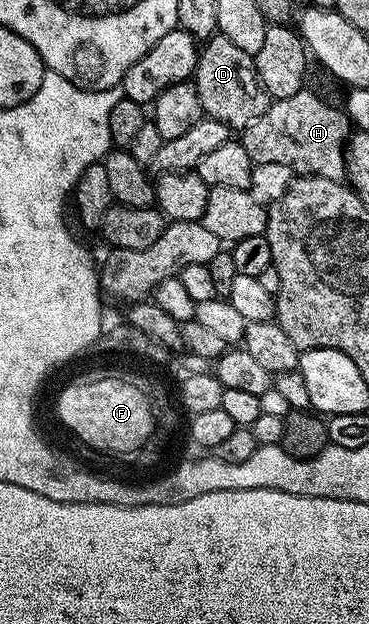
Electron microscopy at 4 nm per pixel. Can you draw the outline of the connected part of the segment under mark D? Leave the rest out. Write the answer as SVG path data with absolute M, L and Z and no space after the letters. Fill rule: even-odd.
M220 32L214 33L200 47L197 55L195 85L202 111L237 132L244 131L255 119L261 118L271 101L269 93L259 80L253 59L254 55L243 52L243 48L236 44L231 44L231 40L227 40L227 36Z

